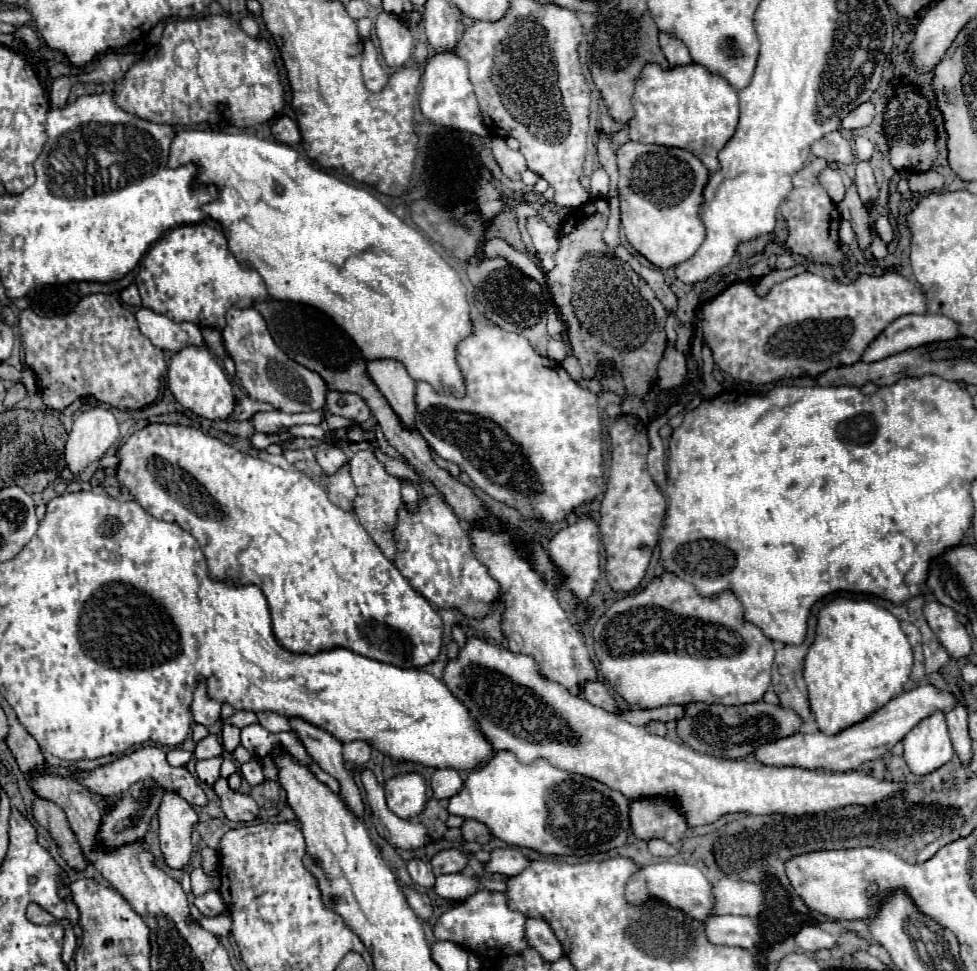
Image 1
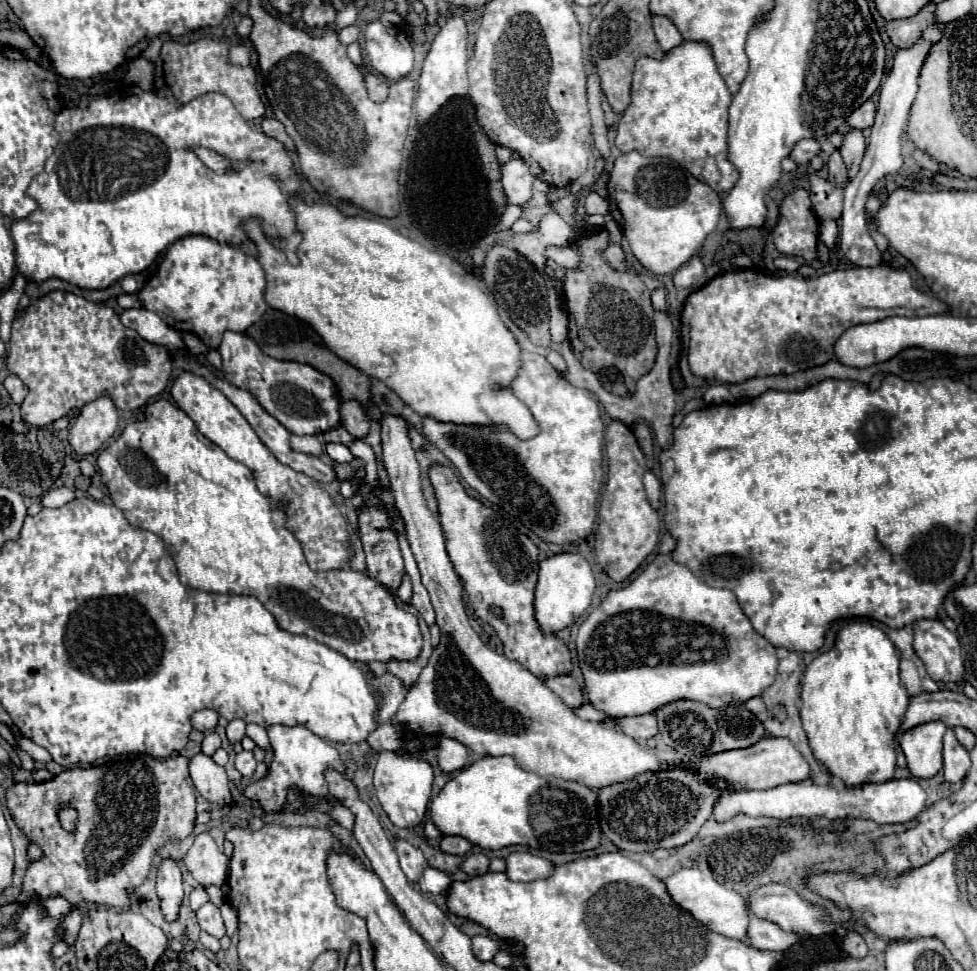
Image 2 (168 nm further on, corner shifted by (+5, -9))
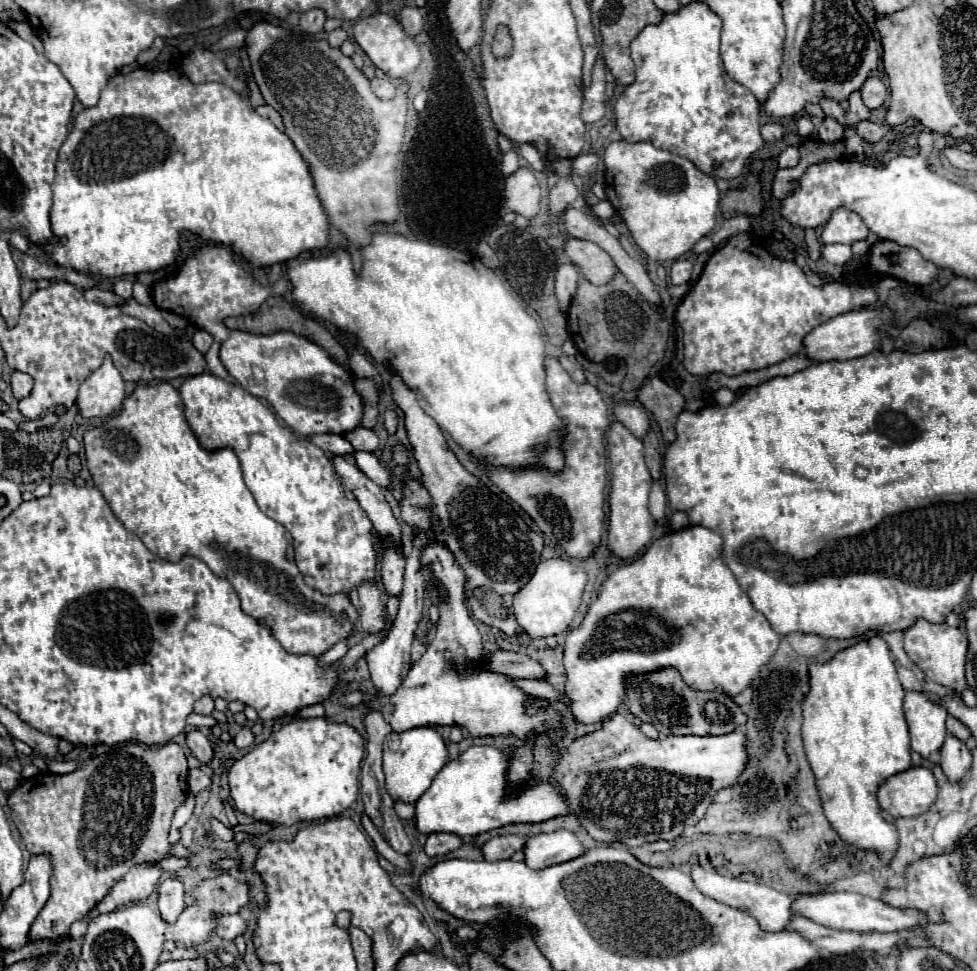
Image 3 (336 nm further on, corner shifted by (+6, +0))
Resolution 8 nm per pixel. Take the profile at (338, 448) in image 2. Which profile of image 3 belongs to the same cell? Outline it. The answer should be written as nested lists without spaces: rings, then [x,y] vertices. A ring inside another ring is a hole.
[[[354,450],[352,456],[354,456],[358,468],[360,468],[370,480],[374,480],[378,486],[390,488],[390,476],[388,476],[388,472],[380,466],[380,462],[378,462],[378,458],[376,458],[374,454],[364,452],[364,450]]]

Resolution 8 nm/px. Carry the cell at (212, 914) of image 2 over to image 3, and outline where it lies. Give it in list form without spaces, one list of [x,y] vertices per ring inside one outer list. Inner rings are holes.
[[[218,914],[216,916],[216,934],[222,940],[234,940],[244,932],[244,920],[238,914]]]

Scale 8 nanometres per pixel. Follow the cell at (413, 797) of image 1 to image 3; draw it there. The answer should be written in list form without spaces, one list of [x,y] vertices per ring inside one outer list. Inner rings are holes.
[[[412,728],[402,734],[390,732],[384,744],[384,776],[386,776],[386,792],[394,798],[394,802],[416,804],[418,798],[430,788],[434,776],[446,764],[446,742],[434,728]]]

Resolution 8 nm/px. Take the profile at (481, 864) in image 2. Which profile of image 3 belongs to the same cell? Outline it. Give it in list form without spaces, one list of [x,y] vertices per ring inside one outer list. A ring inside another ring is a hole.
[[[496,836],[482,846],[482,856],[488,862],[510,858],[514,852],[522,850],[524,838],[522,836]]]

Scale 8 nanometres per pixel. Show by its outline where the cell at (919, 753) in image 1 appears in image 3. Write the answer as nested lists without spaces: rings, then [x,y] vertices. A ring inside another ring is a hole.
[[[906,692],[904,714],[910,728],[912,750],[922,758],[930,758],[944,742],[948,712],[920,692]]]

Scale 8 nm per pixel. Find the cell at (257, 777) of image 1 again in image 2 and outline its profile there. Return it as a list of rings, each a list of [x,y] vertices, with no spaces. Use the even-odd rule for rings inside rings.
[[[241,751],[241,753],[237,753],[235,767],[241,771],[241,775],[251,777],[255,773],[255,767],[257,767],[257,761],[253,757],[253,751]]]

